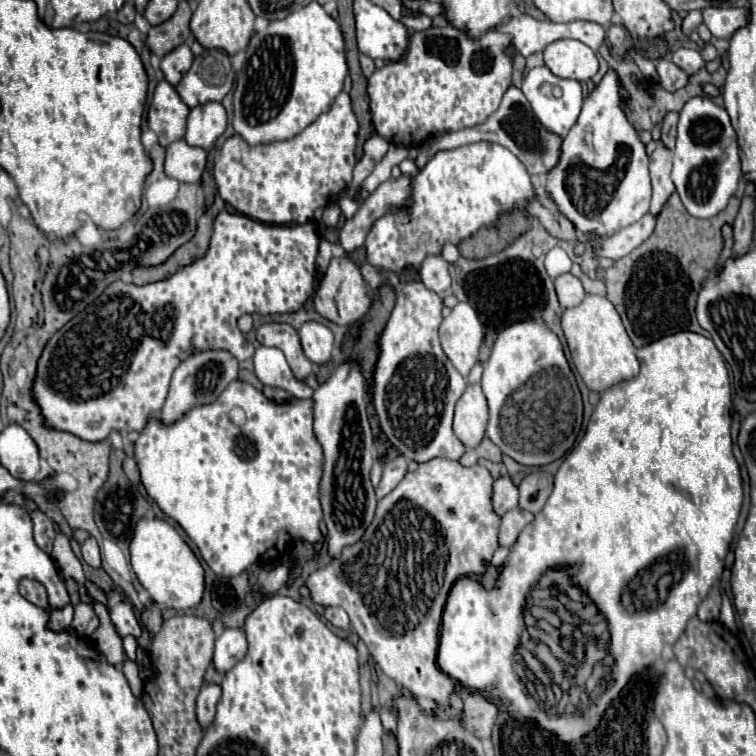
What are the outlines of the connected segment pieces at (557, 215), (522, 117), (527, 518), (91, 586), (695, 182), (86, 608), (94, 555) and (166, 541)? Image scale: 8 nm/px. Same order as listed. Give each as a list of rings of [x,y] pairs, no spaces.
[[[548,195],[542,197],[534,197],[528,205],[526,205],[526,213],[534,219],[538,219],[538,223],[556,239],[564,239],[574,243],[574,253],[582,255],[586,251],[586,247],[576,239],[576,229],[574,225],[558,211],[558,207],[554,205],[554,201]]]
[[[510,85],[508,91],[502,97],[502,103],[498,107],[498,111],[494,111],[494,115],[490,115],[490,119],[486,119],[486,123],[480,123],[478,127],[470,127],[470,129],[462,129],[462,131],[452,131],[446,133],[438,139],[434,139],[430,143],[428,149],[424,149],[418,157],[416,163],[422,167],[426,165],[426,161],[442,149],[456,149],[460,145],[468,145],[468,143],[476,143],[476,141],[490,141],[490,143],[498,143],[506,149],[510,149],[528,169],[528,173],[546,173],[548,169],[552,169],[558,163],[560,157],[560,145],[562,145],[562,137],[546,131],[538,119],[532,115],[532,107],[528,103],[528,99],[524,97],[524,93],[516,87]]]
[[[518,507],[506,511],[506,515],[502,515],[500,533],[498,533],[498,543],[500,543],[502,547],[510,547],[510,545],[516,541],[518,533],[520,533],[528,523],[532,523],[532,519],[534,519],[532,513],[522,511],[522,509],[518,509]]]
[[[86,581],[86,593],[92,601],[98,601],[98,603],[104,603],[106,605],[106,593],[96,585],[96,583],[90,583]]]
[[[692,97],[680,111],[672,167],[672,181],[686,211],[700,219],[718,215],[728,205],[728,199],[736,193],[740,177],[740,149],[730,115],[724,107],[716,105],[708,97]]]
[[[80,603],[74,607],[74,621],[70,631],[78,635],[88,635],[88,637],[96,631],[96,613],[92,603]]]
[[[88,537],[88,539],[80,545],[80,549],[82,549],[84,561],[86,561],[90,567],[98,569],[98,567],[100,567],[100,549],[98,549],[96,539],[94,539],[94,537]]]
[[[144,517],[138,521],[130,543],[130,559],[138,581],[150,593],[154,603],[178,611],[190,609],[202,601],[204,569],[180,533],[164,519]]]

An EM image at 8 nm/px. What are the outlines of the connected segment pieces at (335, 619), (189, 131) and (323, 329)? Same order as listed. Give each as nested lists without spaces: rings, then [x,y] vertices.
[[[326,607],[324,617],[326,617],[326,621],[330,621],[338,629],[344,629],[344,631],[350,629],[350,619],[342,607]]]
[[[204,103],[190,109],[184,141],[192,147],[208,149],[226,129],[226,111],[222,103]]]
[[[308,321],[298,329],[298,335],[302,341],[304,353],[312,363],[324,365],[330,361],[332,347],[334,347],[334,335],[324,323]]]

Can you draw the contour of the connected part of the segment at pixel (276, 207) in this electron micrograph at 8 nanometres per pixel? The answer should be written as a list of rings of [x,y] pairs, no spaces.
[[[342,91],[328,113],[320,115],[314,123],[310,123],[310,127],[306,127],[298,137],[290,141],[278,141],[274,143],[274,147],[270,145],[252,147],[240,135],[232,135],[230,139],[226,139],[214,163],[214,179],[222,199],[246,217],[276,225],[306,223],[314,217],[314,211],[318,207],[336,201],[336,195],[342,193],[346,185],[352,181],[352,169],[356,165],[354,149],[356,149],[356,115],[352,113],[348,93]]]

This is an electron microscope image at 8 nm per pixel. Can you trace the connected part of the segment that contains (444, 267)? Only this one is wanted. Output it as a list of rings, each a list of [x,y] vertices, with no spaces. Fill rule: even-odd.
[[[432,255],[426,257],[420,269],[420,281],[436,291],[436,293],[444,293],[450,287],[450,273],[448,273],[448,263],[440,257],[440,255]]]

